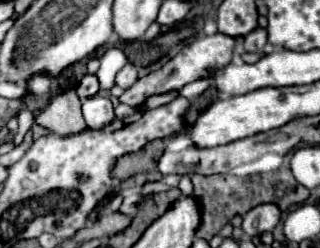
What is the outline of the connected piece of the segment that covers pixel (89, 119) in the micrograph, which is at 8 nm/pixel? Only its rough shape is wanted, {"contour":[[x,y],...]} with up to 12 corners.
{"contour":[[106,93],[82,103],[90,129],[114,121],[114,107]]}

